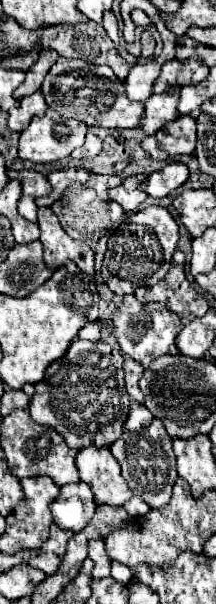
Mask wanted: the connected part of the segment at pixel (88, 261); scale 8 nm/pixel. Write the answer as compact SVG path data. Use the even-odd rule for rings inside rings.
M49 207L39 209L39 229L41 229L41 243L43 243L43 259L49 269L57 269L67 259L75 261L77 267L93 277L95 273L95 259L93 249L85 241L71 239L63 227L59 225L57 215Z

